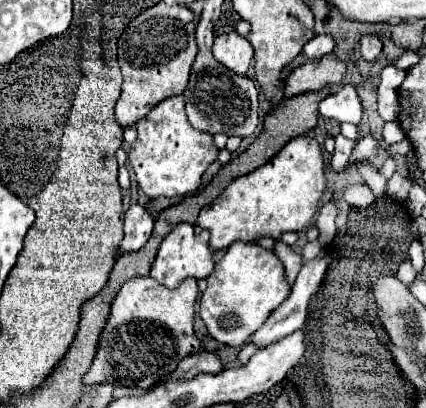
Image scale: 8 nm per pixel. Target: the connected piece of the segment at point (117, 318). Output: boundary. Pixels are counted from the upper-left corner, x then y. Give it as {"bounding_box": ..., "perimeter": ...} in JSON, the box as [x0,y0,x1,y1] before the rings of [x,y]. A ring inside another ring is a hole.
{"bounding_box":[82,276,200,388],"perimeter":[[[150,276],[128,280],[112,300],[92,366],[82,382],[88,388],[106,382],[126,388],[150,388],[160,378],[172,374],[186,354],[200,350],[192,328],[196,298],[198,286],[194,278],[182,280],[176,288],[164,288],[156,280],[150,280]]]}

